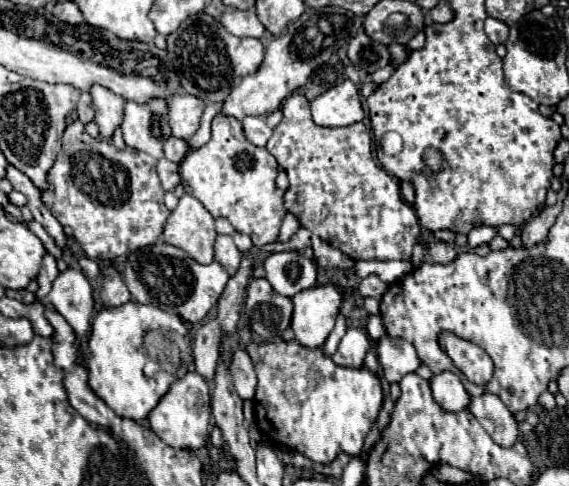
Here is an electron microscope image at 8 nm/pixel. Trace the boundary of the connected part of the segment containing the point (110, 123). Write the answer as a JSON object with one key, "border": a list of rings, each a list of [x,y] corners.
{"border":[[[91,85],[89,89],[95,105],[95,121],[99,125],[101,137],[109,139],[115,131],[115,127],[123,121],[123,107],[125,99],[121,95],[115,95],[103,85]]]}

